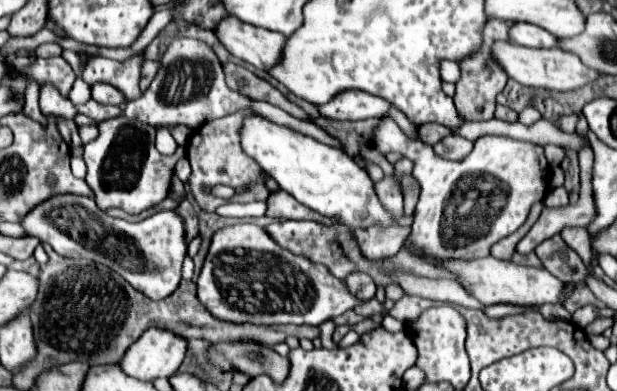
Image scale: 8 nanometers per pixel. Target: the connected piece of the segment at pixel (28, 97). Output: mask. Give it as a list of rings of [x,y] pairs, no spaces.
[[[34,80],[28,82],[25,92],[25,105],[23,107],[23,112],[45,126],[47,124],[47,119],[39,108],[39,89],[40,86],[38,86]]]

